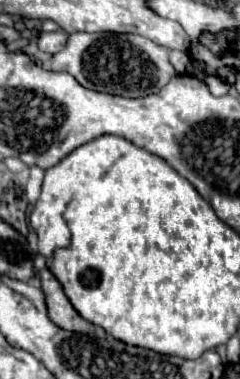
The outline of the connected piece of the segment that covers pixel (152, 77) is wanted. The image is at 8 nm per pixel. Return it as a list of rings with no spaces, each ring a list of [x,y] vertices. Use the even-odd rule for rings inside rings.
[[[72,33],[66,47],[52,57],[52,71],[66,71],[88,89],[122,97],[146,97],[158,93],[174,75],[168,49],[142,35],[120,33]]]

